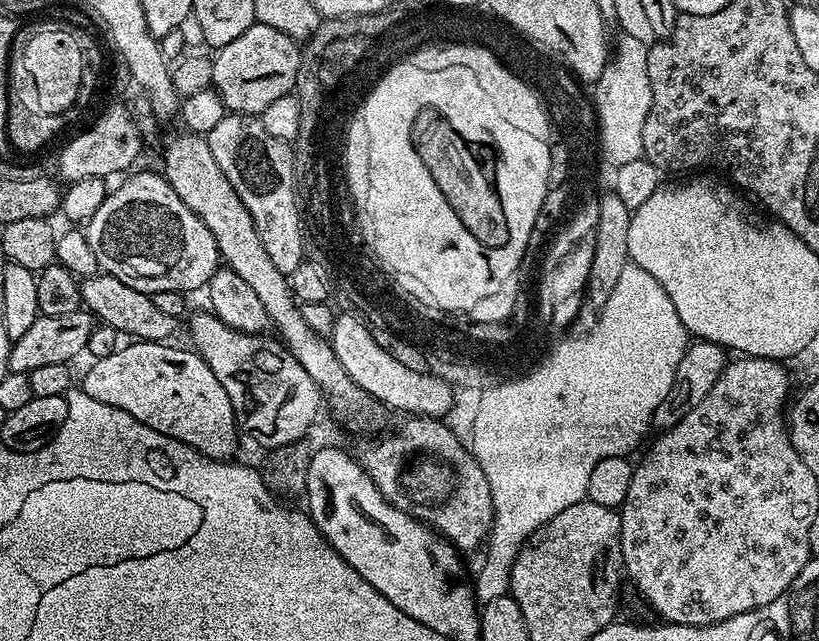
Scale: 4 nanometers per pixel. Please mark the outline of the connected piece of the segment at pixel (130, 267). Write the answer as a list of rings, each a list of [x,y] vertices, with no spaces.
[[[135,172],[124,178],[129,180],[122,181],[120,188],[113,187],[109,191],[102,206],[98,206],[98,210],[86,222],[86,235],[90,250],[94,250],[99,271],[149,294],[162,290],[185,294],[196,292],[199,288],[201,291],[222,264],[214,234],[210,234],[206,222],[202,222],[202,218],[198,218],[198,214],[194,214],[194,210],[190,210],[190,206],[186,206],[178,194],[174,194],[167,180],[157,173],[156,177],[152,172]]]

